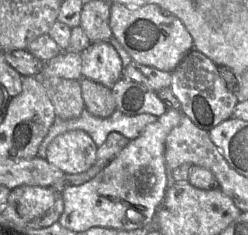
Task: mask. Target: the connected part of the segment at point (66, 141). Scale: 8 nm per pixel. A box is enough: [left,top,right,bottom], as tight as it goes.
[47,129,98,174]

